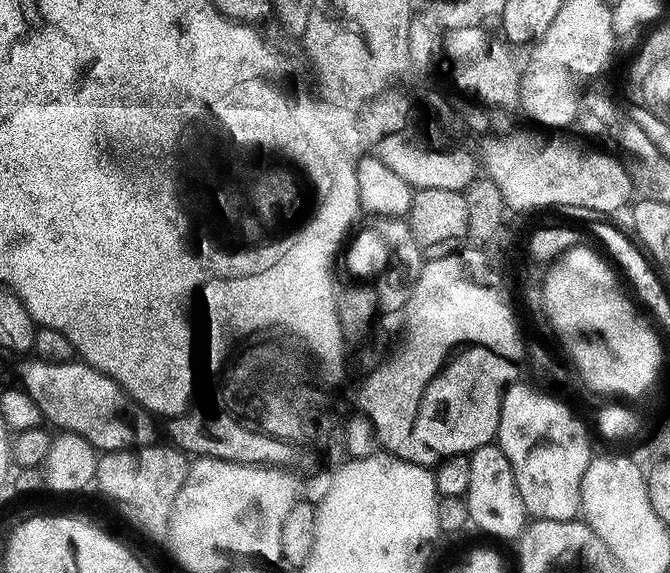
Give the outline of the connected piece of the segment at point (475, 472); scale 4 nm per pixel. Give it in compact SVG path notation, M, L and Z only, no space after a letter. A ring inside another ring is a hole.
M493 442L473 450L468 460L470 484L467 499L472 510L472 524L488 536L515 541L527 529L530 517L518 490L518 482L514 482L514 470L510 470L510 462L506 462L506 454L502 454L499 444Z

